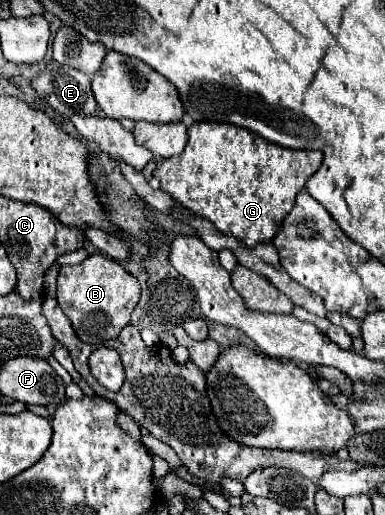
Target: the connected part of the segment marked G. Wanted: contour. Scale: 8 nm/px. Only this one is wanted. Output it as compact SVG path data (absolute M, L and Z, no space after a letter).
M193 123L187 129L189 141L181 155L163 159L157 163L155 175L161 181L161 189L175 201L187 207L197 217L211 221L221 233L227 233L245 245L269 243L283 225L283 219L291 213L297 193L305 189L305 181L321 167L323 151L293 151L257 137L253 131L231 123Z

